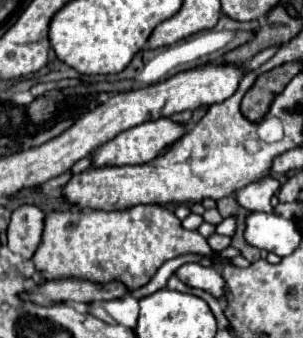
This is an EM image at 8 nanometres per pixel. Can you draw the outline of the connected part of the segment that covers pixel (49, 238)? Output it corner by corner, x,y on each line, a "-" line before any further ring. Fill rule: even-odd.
135,205
123,211
97,211
97,209
69,209
53,211
45,215
45,229
41,243
33,255
35,267
43,273
45,279
63,279
63,277
91,277
91,281
123,281
129,291
143,287
157,269
183,253
211,255
207,239
197,231
187,231
181,227
181,221
159,205

